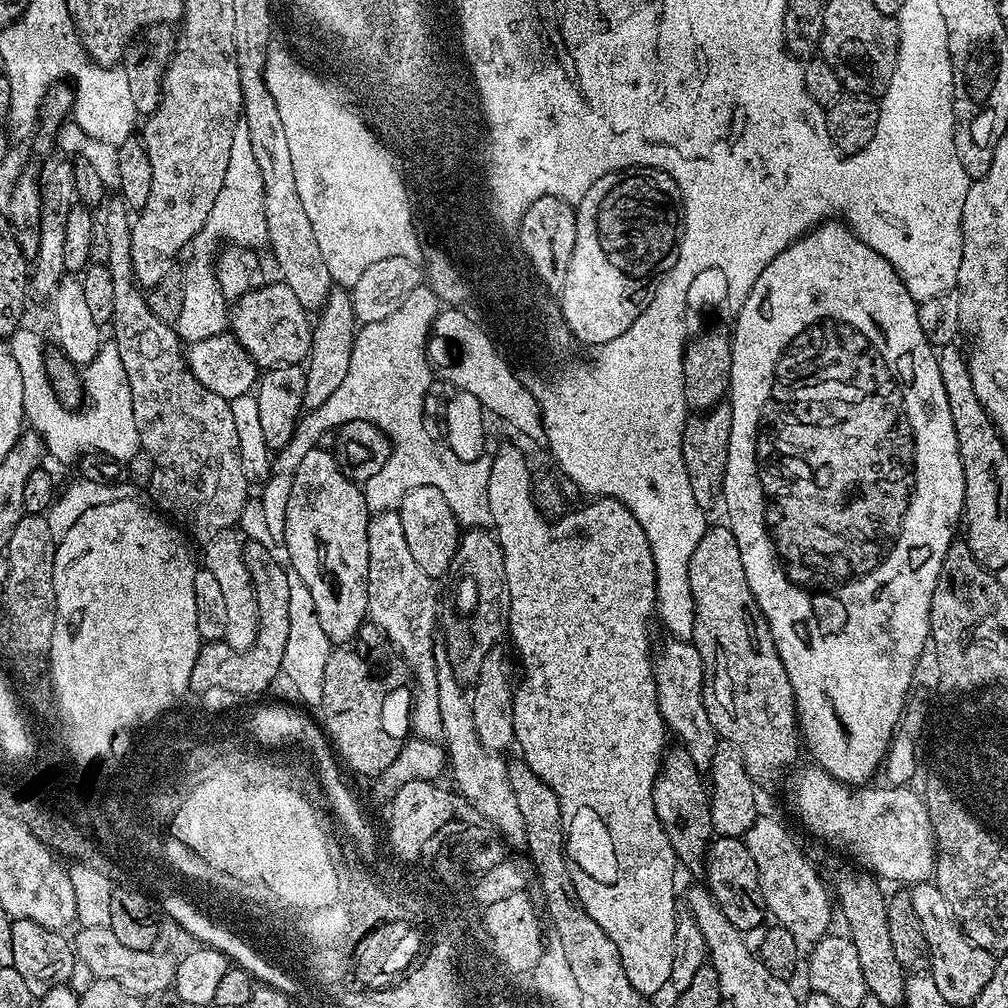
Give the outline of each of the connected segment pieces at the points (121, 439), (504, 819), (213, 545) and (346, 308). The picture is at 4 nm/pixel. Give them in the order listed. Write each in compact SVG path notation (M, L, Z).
M27 326L17 328L7 344L7 351L14 362L18 362L18 371L22 374L24 419L31 431L37 432L44 439L44 447L51 459L53 456L56 460L76 462L86 452L100 452L111 460L127 462L141 451L138 430L134 423L133 395L130 394L125 367L122 366L113 341L101 343L96 357L83 369L82 392L86 403L79 410L65 408L54 394L44 365L45 349L40 349L39 338Z
M437 655L436 669L444 730L442 743L448 753L448 768L450 776L452 772L453 782L456 783L453 784L455 791L466 797L492 823L499 838L501 836L512 848L523 849L527 843L526 823L518 810L514 789L508 777L509 761L501 753L487 752L482 746L482 738L478 738L478 730L474 724L474 710L469 693L465 685L460 683L447 655Z
M239 531L223 532L218 538L207 541L202 556L203 567L214 574L218 586L222 590L226 605L226 634L223 643L229 644L234 650L245 652L254 646L258 638L258 598L254 594L254 582L250 578L250 570L244 561L245 541L240 540Z
M334 288L317 316L319 318L313 325L311 350L306 361L306 391L303 394L303 404L307 411L320 408L323 402L342 386L342 381L350 370L350 356L358 331L351 293L347 289Z

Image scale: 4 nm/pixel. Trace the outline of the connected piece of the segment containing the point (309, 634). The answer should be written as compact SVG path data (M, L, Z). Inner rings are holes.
M289 571L290 582L290 635L286 641L283 675L288 675L292 688L312 706L322 702L322 678L326 678L326 662L334 647L328 635L322 630L322 622L318 622L318 609L314 607L314 597L310 594L310 586L298 578L298 574Z

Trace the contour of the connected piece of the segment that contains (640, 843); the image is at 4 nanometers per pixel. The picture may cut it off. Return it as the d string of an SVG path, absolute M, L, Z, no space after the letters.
M508 444L508 445L506 445L506 446L505 446L505 448L500 448L500 449L498 449L498 450L497 450L497 452L496 452L496 456L495 456L495 455L493 455L493 456L492 456L492 457L491 457L491 461L492 461L492 466L491 466L491 468L490 468L490 482L489 482L489 483L488 483L488 497L489 497L489 498L490 498L490 514L491 514L491 515L492 515L492 523L491 523L491 527L492 527L492 528L493 528L493 529L494 529L494 531L495 531L495 533L496 533L496 539L497 539L497 540L499 540L499 541L500 541L500 544L501 544L501 546L502 546L502 547L504 547L504 561L505 561L505 562L506 562L506 582L510 582L510 618L509 618L509 619L508 619L508 630L507 630L507 635L508 635L508 636L509 636L509 637L510 637L510 640L511 640L511 636L512 636L512 644L513 644L513 645L512 645L512 644L511 644L511 647L512 647L512 648L513 648L513 649L514 649L514 652L515 652L515 648L514 648L514 647L516 647L516 652L517 652L517 654L518 654L518 655L520 655L520 664L521 664L521 666L522 666L522 667L524 667L524 677L522 677L522 678L521 678L521 680L520 680L520 677L519 677L519 680L518 680L518 683L517 683L517 684L516 684L516 685L515 685L515 689L516 689L516 697L515 697L515 698L514 698L514 730L515 730L515 731L516 731L516 738L515 738L515 741L514 741L514 744L515 744L515 747L516 747L516 748L517 748L517 749L518 749L518 748L519 748L519 747L520 747L520 752L519 752L519 755L520 755L520 756L521 756L521 757L522 757L522 759L523 759L523 760L524 760L524 761L525 761L525 763L527 763L527 764L528 764L528 766L529 766L529 768L530 768L530 770L532 770L532 771L533 771L533 772L534 772L534 774L536 774L536 775L537 775L537 776L538 776L538 778L540 778L540 779L542 779L542 780L544 780L544 781L545 781L545 783L547 783L547 784L548 784L548 785L549 785L549 787L551 787L551 788L552 788L552 790L553 790L553 792L554 792L554 794L556 794L556 795L557 795L557 798L558 798L558 802L559 802L559 803L560 803L560 804L561 804L561 821L562 821L562 823L564 823L564 842L565 842L565 845L566 845L566 851L567 851L567 861L568 861L568 865L569 865L569 866L570 866L570 878L574 878L574 890L578 890L578 898L579 898L579 899L580 899L580 901L581 901L581 902L582 902L582 906L583 906L583 907L584 907L584 909L585 909L585 910L586 910L586 914L590 914L590 918L594 918L594 922L598 922L598 926L602 926L602 930L606 930L606 934L607 934L607 935L608 935L608 937L609 937L609 938L610 938L610 942L614 942L614 946L618 946L618 954L619 954L619 955L620 955L620 957L621 957L621 958L622 958L622 966L623 966L623 967L624 967L624 969L625 969L625 970L626 970L626 978L630 978L630 986L634 986L634 990L638 990L638 991L639 991L639 992L640 992L640 993L641 993L641 994L643 994L643 995L644 995L644 996L647 996L647 997L649 997L649 998L652 998L652 997L655 997L655 995L654 995L654 994L655 994L655 992L660 992L660 991L662 991L662 990L663 990L663 988L664 988L664 987L665 987L665 988L666 988L666 989L667 989L667 988L668 988L668 987L669 987L669 984L670 984L670 966L674 966L674 926L675 926L675 925L676 925L676 918L677 918L677 915L678 915L678 907L677 907L677 908L676 908L676 868L677 868L677 869L678 869L678 861L677 861L677 859L676 859L676 851L675 851L675 850L673 850L673 848L672 848L672 847L671 847L671 846L670 846L670 838L666 838L666 830L665 830L665 829L664 829L664 827L663 827L663 826L662 826L662 822L661 822L661 821L660 821L660 819L659 819L659 818L658 818L658 814L657 814L657 813L656 813L656 811L655 811L655 810L654 810L654 798L653 798L653 797L652 797L652 791L653 791L653 790L654 790L654 782L655 782L655 781L656 781L656 776L657 776L657 775L658 775L658 774L659 774L659 773L660 773L660 766L661 766L661 763L662 763L662 757L663 757L663 755L664 755L664 753L665 753L665 751L666 751L666 743L665 743L665 744L664 744L664 736L665 736L665 737L666 737L666 729L665 729L665 726L664 726L664 719L663 719L663 718L662 718L662 714L661 714L661 713L660 713L660 707L659 707L659 706L658 706L658 698L657 698L657 697L656 697L656 679L655 679L655 678L654 678L654 674L653 674L653 673L652 673L652 670L653 670L653 667L654 667L654 648L653 648L653 652L652 652L652 640L651 640L651 638L650 638L650 637L648 637L648 627L650 627L650 626L651 626L651 624L652 624L652 620L653 620L653 624L654 624L654 613L655 613L655 612L656 612L656 611L657 611L657 608L658 608L658 605L657 605L657 603L656 603L656 570L655 570L655 568L654 568L654 554L653 554L653 553L652 553L652 550L651 550L651 548L650 548L650 542L649 542L649 541L648 541L648 539L647 539L647 538L646 538L646 530L642 530L642 526L641 526L641 525L640 525L640 523L639 523L639 522L638 522L638 518L634 518L634 514L633 514L633 513L632 513L632 512L631 512L631 511L630 511L630 510L629 510L629 509L628 509L628 508L627 508L627 507L626 507L626 505L625 505L625 504L624 504L624 503L622 503L622 501L620 501L620 500L613 500L613 499L611 499L611 498L596 498L596 499L593 499L593 500L592 500L592 501L591 501L591 502L588 502L588 503L592 503L592 504L588 504L588 505L586 505L586 506L585 506L585 508L580 508L580 509L578 509L578 510L577 510L577 512L574 512L574 510L572 510L572 511L569 511L569 512L568 512L568 513L567 513L567 515L564 515L564 516L563 516L563 517L561 517L561 518L560 518L560 519L548 519L548 518L547 518L547 517L545 517L545 516L544 516L544 515L543 515L543 514L542 514L542 513L540 513L540 512L539 512L539 510L537 510L537 508L536 508L536 506L535 506L535 502L534 502L534 498L533 498L533 497L532 497L532 479L533 479L533 475L534 475L534 472L533 472L533 469L531 469L531 470L530 470L530 469L528 469L528 460L527 460L527 458L526 458L526 457L524 457L524 456L523 456L523 454L522 454L522 453L520 453L520 452L519 452L519 450L518 450L518 449L516 449L516 448L515 448L515 446L514 446L514 445L512 445L512 444Z

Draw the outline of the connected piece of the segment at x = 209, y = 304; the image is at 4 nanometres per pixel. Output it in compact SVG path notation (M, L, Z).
M237 126L234 130L234 142L230 142L230 166L226 166L226 182L222 182L222 190L218 190L218 198L214 201L214 210L210 210L210 214L206 218L206 222L202 226L202 230L198 230L198 234L193 238L190 245L190 253L192 257L188 260L188 265L182 268L182 275L184 277L184 293L182 294L182 314L178 314L178 318L175 322L175 329L180 333L181 341L193 344L194 342L202 342L202 338L214 338L219 332L225 331L230 324L230 304L229 301L224 299L222 290L218 284L218 278L216 277L216 261L218 259L218 247L216 243L219 240L228 240L224 242L231 242L233 245L241 248L251 248L253 250L259 249L259 244L263 245L268 238L268 231L266 230L266 214L262 211L262 185L260 182L260 171L258 170L258 162L254 162L254 150L250 150L250 134L247 127Z

